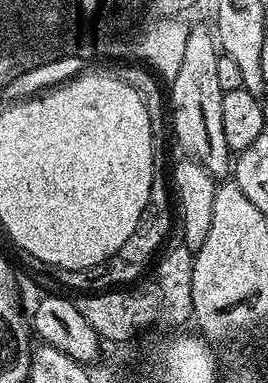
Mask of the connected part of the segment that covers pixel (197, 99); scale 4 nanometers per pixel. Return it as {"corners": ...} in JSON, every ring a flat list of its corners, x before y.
{"corners":[[191,25,185,39,185,55,181,55,181,67,177,75,170,78,169,117,175,120,175,137,183,144,184,154,205,167,211,176,223,179,232,172,233,154,225,143,225,131,221,127,221,82,217,80,217,59,221,50,212,26]]}

